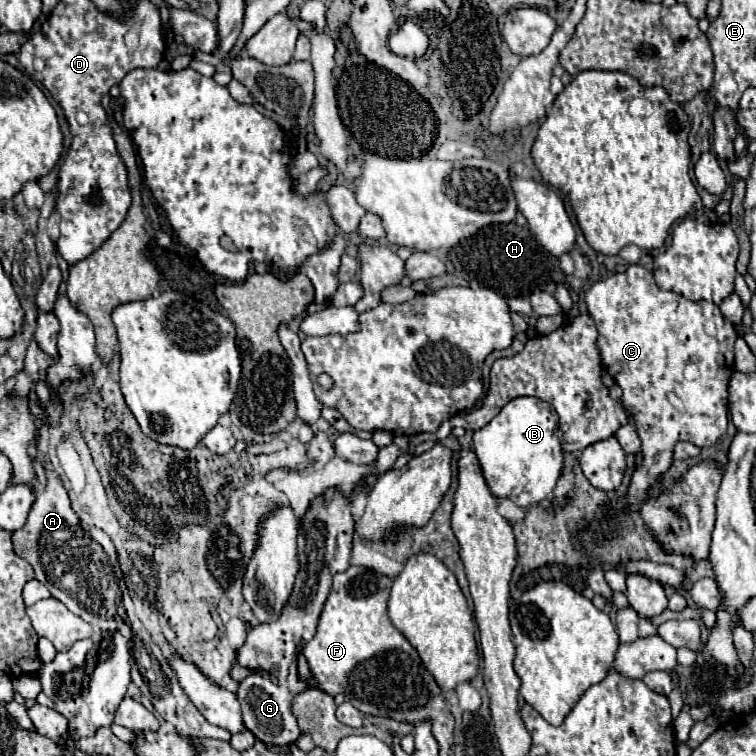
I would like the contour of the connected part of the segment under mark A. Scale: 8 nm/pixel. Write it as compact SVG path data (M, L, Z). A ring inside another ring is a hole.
M47 471L47 477L49 483L45 491L37 495L25 527L11 535L15 553L33 567L35 579L41 581L55 599L61 599L87 623L105 631L133 633L135 637L139 631L133 631L123 619L117 621L117 597L123 597L125 591L121 589L123 573L111 539L97 527L89 527L89 531L85 531L69 505L65 487L51 471Z

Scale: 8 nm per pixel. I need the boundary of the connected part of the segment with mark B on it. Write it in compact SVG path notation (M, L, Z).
M537 397L511 399L499 415L473 435L473 451L479 459L487 487L497 497L507 497L519 507L541 501L561 505L567 499L555 497L553 489L563 469L563 451L557 437L557 411Z

